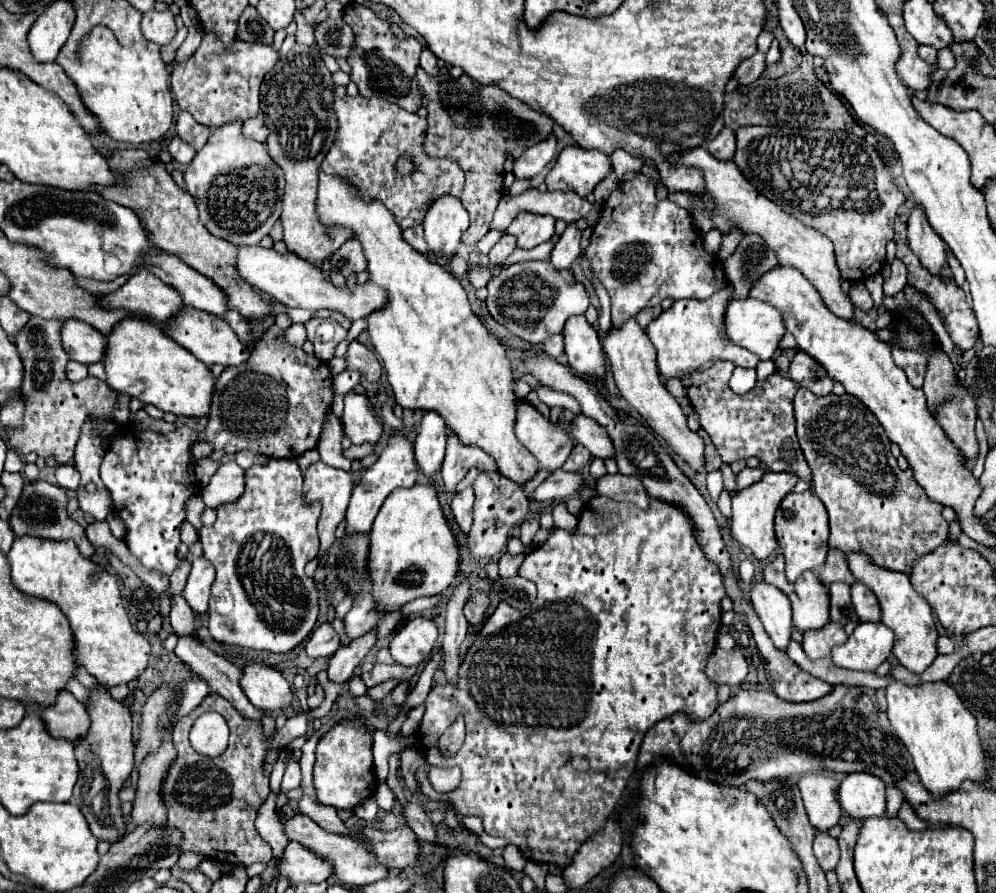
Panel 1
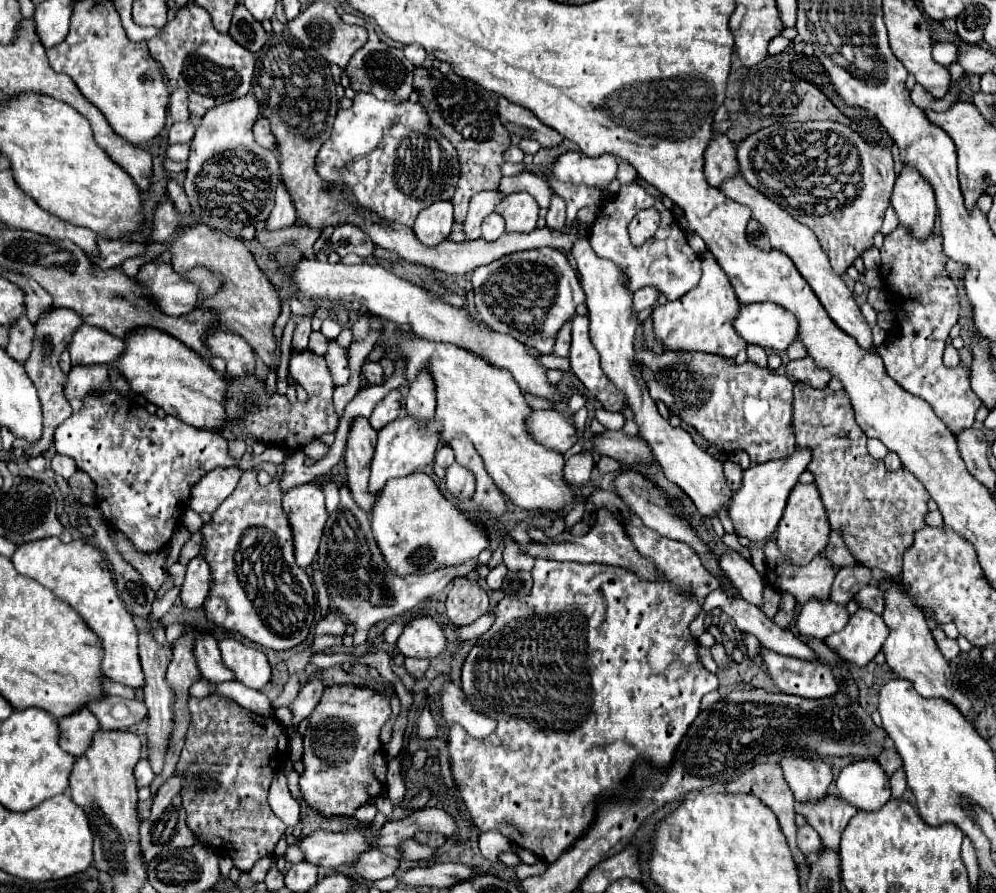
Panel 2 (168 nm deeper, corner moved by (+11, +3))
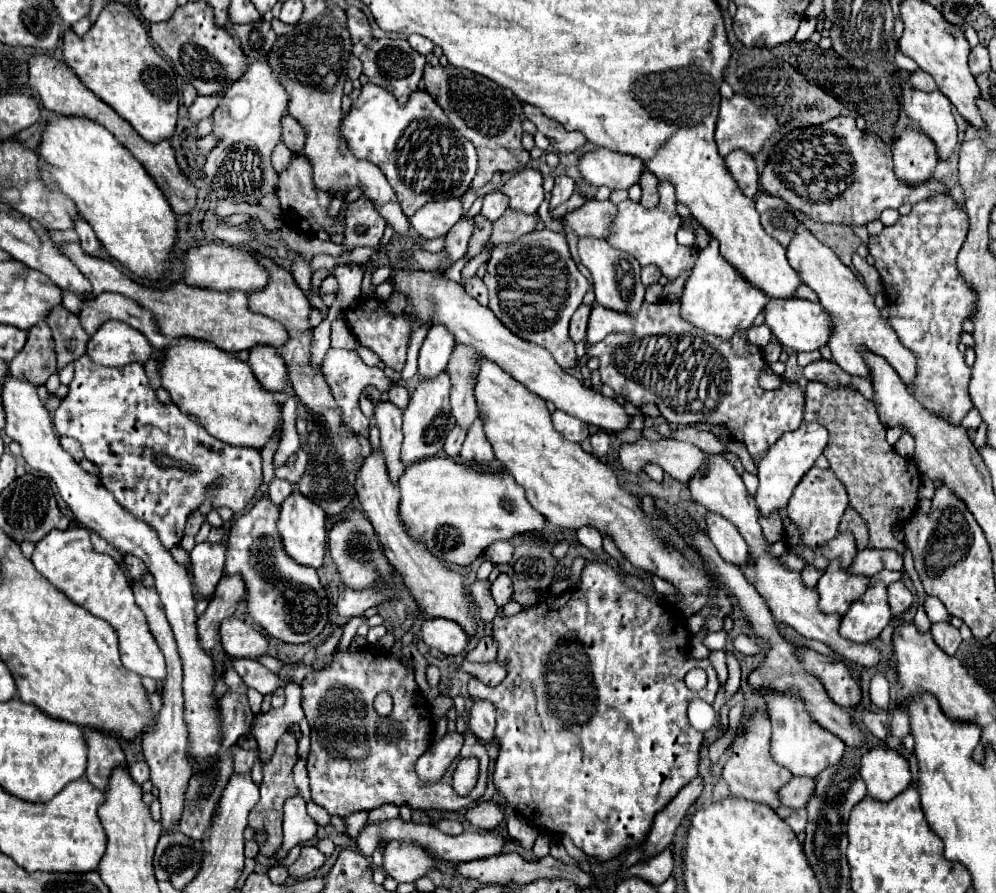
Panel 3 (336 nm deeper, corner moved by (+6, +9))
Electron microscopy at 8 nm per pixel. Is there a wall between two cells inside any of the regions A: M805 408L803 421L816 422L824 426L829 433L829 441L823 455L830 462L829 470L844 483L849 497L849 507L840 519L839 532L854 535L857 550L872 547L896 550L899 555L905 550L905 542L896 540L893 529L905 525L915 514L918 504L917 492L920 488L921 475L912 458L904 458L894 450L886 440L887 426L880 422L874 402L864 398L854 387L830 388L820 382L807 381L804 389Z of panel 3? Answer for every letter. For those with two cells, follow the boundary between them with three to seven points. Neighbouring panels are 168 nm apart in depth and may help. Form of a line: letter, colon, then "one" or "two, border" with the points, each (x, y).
A: two, border (849, 507), (867, 525), (869, 546)

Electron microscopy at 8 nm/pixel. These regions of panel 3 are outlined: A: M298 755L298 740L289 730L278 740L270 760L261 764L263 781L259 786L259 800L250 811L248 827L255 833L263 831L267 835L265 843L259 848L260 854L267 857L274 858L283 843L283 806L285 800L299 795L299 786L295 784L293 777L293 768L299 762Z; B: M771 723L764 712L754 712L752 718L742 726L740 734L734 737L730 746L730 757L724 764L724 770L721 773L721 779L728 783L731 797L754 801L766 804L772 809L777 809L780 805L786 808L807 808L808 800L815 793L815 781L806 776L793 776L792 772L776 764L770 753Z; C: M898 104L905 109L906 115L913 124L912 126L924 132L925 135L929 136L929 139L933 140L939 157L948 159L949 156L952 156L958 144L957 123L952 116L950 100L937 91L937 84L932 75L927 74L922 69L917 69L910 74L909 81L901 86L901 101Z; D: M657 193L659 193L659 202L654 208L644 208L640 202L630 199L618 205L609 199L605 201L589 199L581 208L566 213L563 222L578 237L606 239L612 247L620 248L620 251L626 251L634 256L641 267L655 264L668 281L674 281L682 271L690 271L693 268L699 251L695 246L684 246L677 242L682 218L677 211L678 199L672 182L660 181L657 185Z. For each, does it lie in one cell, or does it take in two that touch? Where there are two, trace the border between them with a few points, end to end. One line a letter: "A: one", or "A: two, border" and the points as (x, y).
A: one
B: two, border (793, 776), (778, 791), (781, 804)
C: two, border (909, 81), (918, 90), (925, 92), (936, 91)
D: two, border (617, 205), (612, 227), (605, 238)

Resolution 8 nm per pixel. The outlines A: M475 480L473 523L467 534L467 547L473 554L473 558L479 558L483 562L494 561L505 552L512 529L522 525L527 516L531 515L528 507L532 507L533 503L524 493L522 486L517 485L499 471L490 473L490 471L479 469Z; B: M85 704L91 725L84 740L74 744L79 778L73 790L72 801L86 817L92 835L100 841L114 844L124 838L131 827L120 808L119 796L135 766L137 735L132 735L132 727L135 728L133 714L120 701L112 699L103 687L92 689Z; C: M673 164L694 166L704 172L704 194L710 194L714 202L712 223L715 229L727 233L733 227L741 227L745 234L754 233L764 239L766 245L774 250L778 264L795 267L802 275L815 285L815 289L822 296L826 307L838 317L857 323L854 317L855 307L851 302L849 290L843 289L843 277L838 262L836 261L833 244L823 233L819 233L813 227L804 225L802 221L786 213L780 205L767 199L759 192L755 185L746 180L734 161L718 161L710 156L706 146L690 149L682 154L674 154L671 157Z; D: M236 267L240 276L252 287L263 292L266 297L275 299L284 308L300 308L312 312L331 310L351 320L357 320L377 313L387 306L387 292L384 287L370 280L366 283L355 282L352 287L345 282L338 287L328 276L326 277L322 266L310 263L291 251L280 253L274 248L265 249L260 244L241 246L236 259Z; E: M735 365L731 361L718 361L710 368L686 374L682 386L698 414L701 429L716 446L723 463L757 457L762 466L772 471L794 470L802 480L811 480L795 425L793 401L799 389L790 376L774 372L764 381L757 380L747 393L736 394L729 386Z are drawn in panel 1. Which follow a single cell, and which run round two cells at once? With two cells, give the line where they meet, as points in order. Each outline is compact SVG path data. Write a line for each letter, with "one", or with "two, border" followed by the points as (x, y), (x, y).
A: one
B: one
C: one
D: one
E: one

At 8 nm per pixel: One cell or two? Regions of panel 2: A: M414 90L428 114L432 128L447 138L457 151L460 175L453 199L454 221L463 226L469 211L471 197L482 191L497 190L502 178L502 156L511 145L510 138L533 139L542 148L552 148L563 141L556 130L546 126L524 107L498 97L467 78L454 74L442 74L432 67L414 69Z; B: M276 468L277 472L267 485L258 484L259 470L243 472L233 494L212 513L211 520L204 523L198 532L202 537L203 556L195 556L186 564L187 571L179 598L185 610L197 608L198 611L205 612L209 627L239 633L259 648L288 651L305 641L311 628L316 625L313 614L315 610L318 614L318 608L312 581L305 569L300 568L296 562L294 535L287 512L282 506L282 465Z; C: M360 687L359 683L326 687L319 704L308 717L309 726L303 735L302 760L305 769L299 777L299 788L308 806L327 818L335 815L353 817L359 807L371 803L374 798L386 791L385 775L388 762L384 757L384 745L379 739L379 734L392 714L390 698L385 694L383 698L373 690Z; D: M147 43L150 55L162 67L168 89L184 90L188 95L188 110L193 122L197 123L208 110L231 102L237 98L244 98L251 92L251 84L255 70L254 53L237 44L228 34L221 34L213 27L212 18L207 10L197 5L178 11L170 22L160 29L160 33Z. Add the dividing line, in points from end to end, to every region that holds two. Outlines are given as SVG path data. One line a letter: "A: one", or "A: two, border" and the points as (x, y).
A: two, border (497, 96), (496, 110), (498, 120), (510, 137)
B: two, border (203, 556), (209, 566), (209, 588), (201, 610)
C: one
D: one

